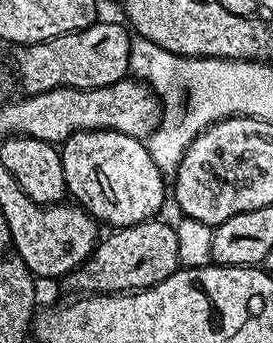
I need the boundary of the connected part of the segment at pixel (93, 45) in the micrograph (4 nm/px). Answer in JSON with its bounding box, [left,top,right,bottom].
[16,18,132,93]

